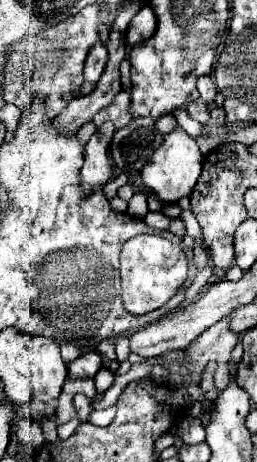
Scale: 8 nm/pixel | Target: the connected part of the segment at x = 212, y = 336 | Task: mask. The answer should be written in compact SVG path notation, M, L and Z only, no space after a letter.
M219 320L185 350L191 372L201 372L203 366L207 366L207 362L213 358L217 364L214 384L219 392L224 390L229 382L229 354L237 342L239 334L229 328L229 320Z

